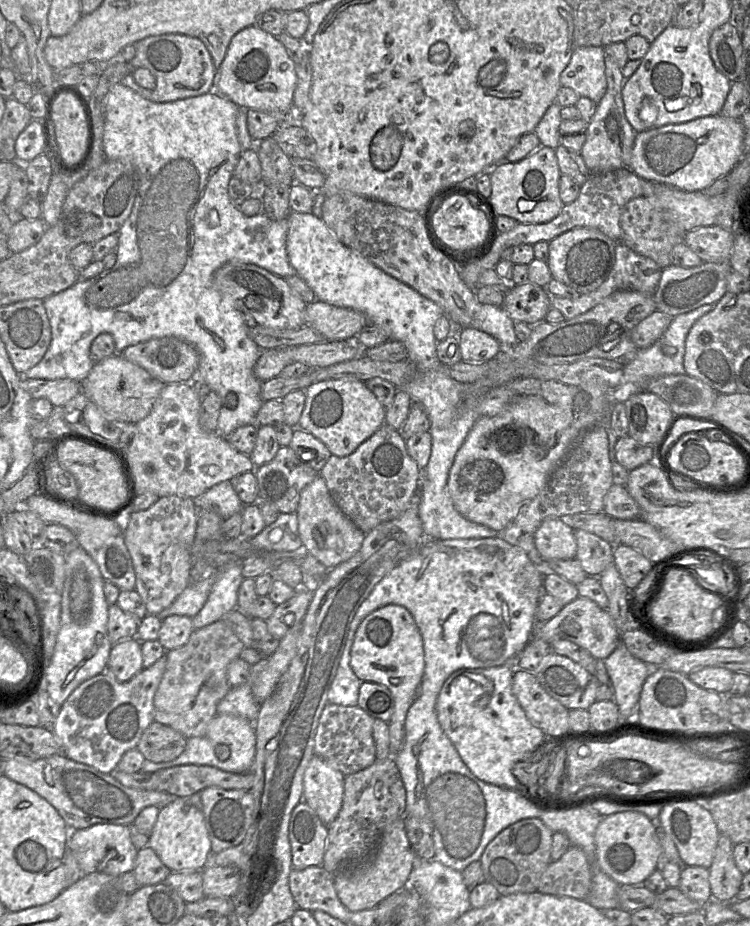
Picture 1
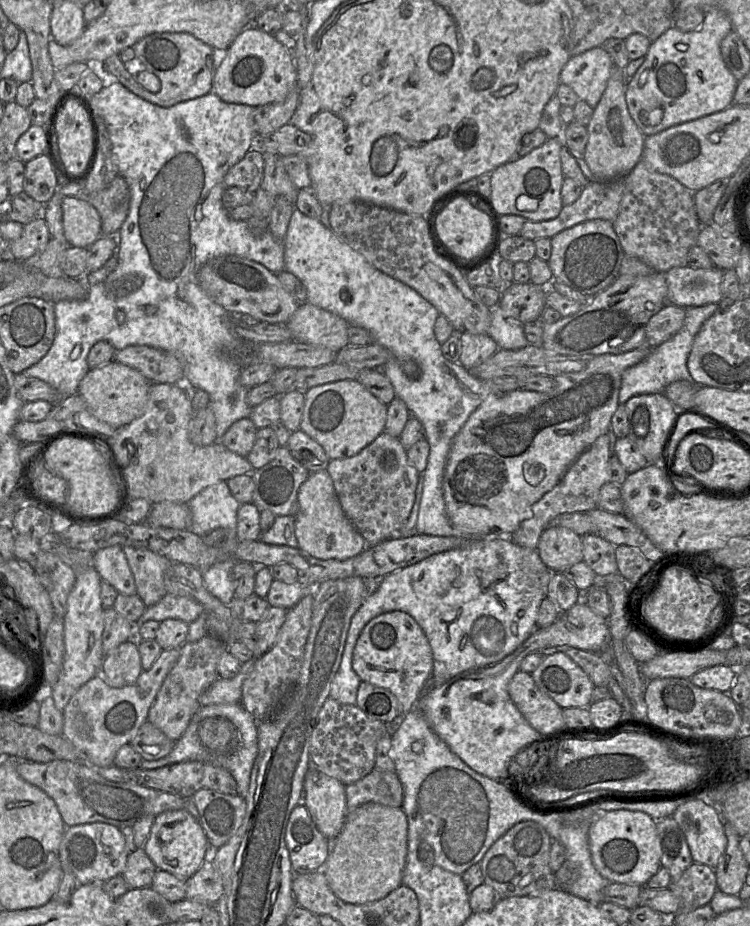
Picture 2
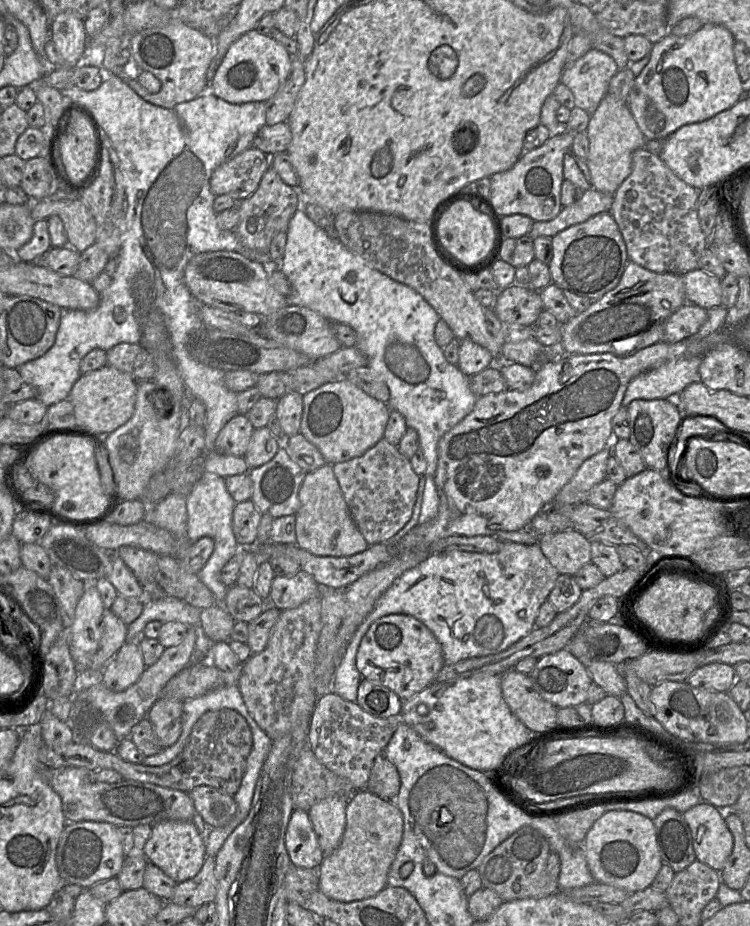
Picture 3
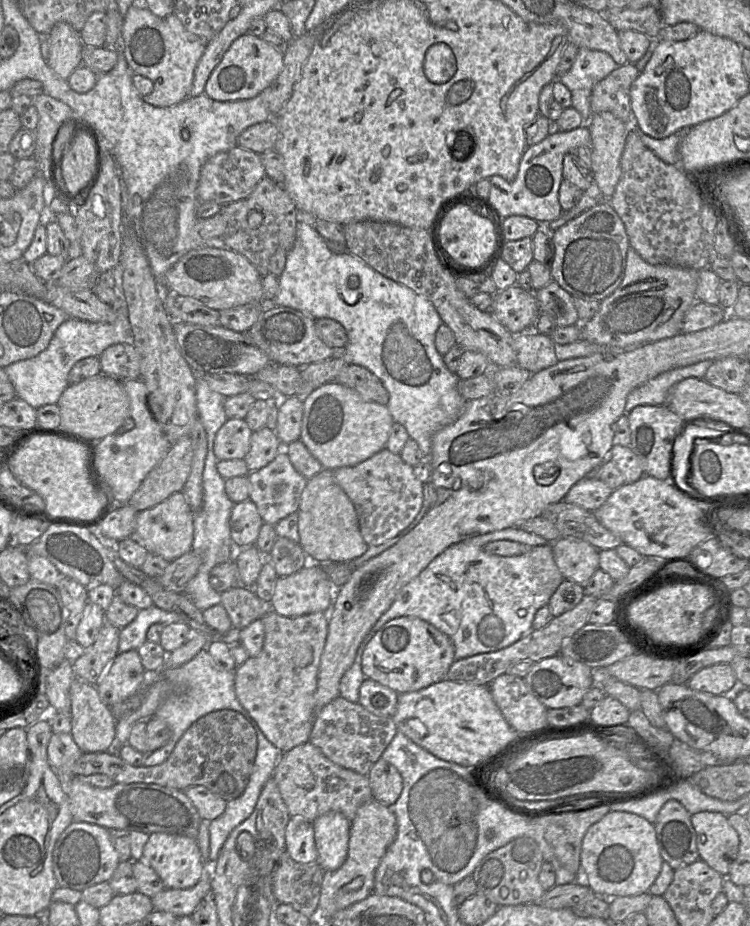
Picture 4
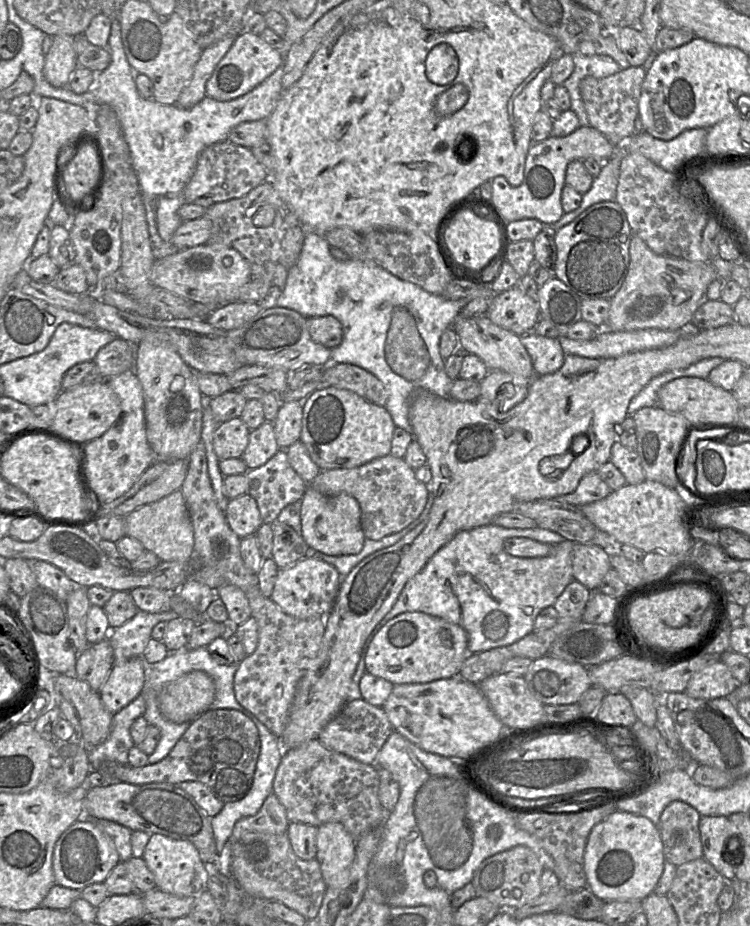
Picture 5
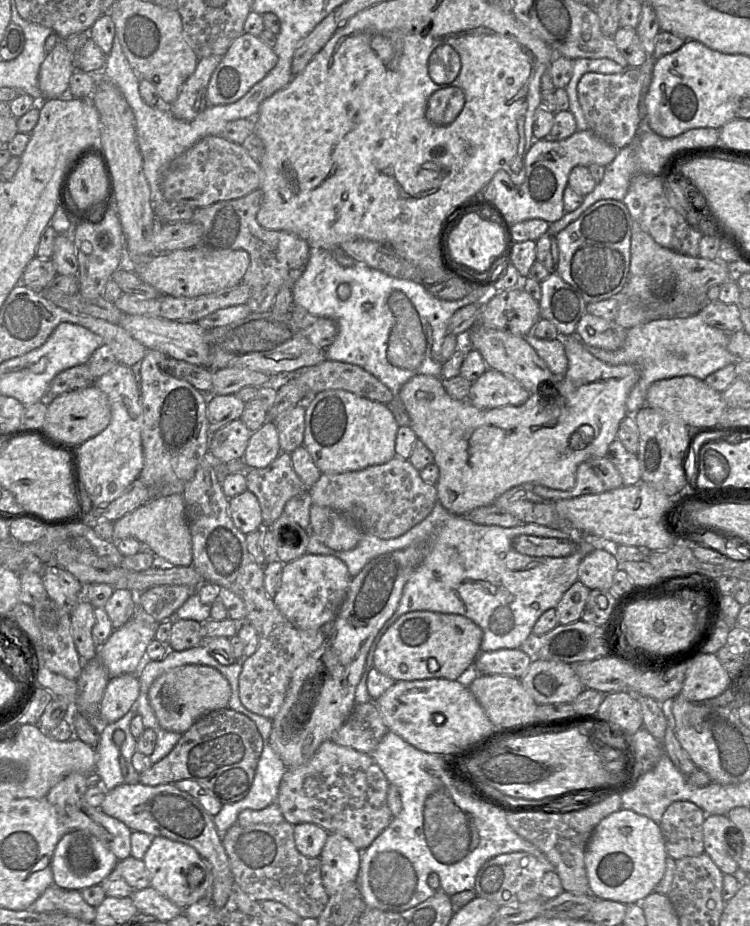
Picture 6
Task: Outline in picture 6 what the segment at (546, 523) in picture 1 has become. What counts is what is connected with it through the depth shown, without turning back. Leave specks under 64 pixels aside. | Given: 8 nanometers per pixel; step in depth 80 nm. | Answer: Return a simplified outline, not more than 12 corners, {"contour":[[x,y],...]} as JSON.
{"contour":[[594,549],[578,567],[590,590],[609,591],[620,560],[613,549]]}

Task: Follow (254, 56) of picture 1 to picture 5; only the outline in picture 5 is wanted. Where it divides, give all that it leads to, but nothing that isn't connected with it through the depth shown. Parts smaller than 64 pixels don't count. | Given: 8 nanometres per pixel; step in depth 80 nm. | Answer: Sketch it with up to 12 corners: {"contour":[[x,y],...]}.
{"contour":[[240,33],[206,83],[217,101],[241,97],[284,66],[284,53]]}

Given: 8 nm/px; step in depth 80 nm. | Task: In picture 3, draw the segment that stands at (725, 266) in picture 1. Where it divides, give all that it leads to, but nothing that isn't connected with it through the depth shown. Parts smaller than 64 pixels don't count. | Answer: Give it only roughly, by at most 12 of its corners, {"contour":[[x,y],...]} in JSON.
{"contour":[[695,269],[682,275],[686,303],[722,305],[721,279]]}

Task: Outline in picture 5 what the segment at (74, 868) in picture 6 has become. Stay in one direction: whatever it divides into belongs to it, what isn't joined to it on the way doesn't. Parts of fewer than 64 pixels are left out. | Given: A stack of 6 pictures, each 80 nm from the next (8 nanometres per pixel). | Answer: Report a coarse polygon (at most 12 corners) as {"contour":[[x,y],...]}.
{"contour":[[92,820],[65,830],[53,851],[55,884],[103,883],[120,861]]}

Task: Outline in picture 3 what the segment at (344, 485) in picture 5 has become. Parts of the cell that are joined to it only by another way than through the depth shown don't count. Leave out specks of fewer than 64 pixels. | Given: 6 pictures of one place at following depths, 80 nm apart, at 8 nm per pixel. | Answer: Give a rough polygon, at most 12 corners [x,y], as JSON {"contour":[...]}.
{"contour":[[383,437],[332,467],[369,546],[411,519],[420,476]]}

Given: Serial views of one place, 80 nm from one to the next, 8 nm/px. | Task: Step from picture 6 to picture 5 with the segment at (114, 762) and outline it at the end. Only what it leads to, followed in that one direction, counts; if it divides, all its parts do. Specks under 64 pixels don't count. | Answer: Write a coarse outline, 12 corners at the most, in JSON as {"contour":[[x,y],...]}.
{"contour":[[140,694],[113,715],[108,738],[88,748],[92,770],[129,764],[130,727],[144,714]]}

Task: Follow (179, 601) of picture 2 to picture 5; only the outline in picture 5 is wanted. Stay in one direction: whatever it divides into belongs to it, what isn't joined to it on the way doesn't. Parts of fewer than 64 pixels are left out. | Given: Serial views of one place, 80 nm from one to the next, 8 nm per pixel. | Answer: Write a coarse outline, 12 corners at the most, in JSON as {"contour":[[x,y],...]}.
{"contour":[[172,611],[137,614],[108,639],[114,664],[142,657],[153,628]]}

